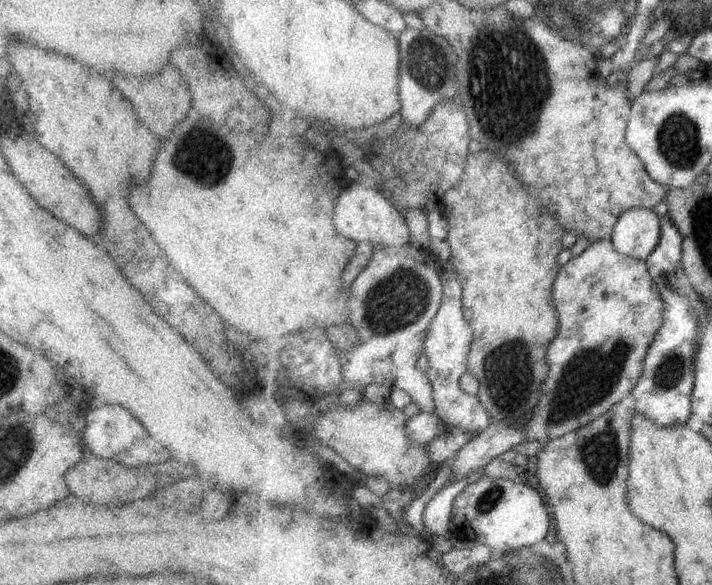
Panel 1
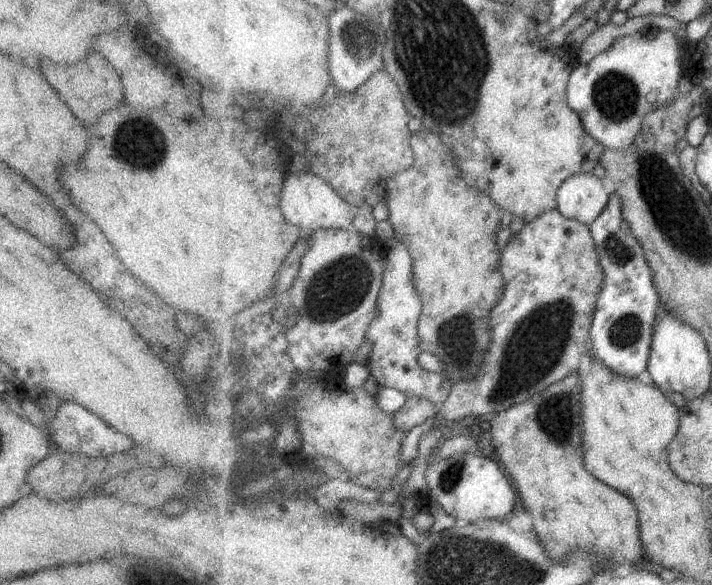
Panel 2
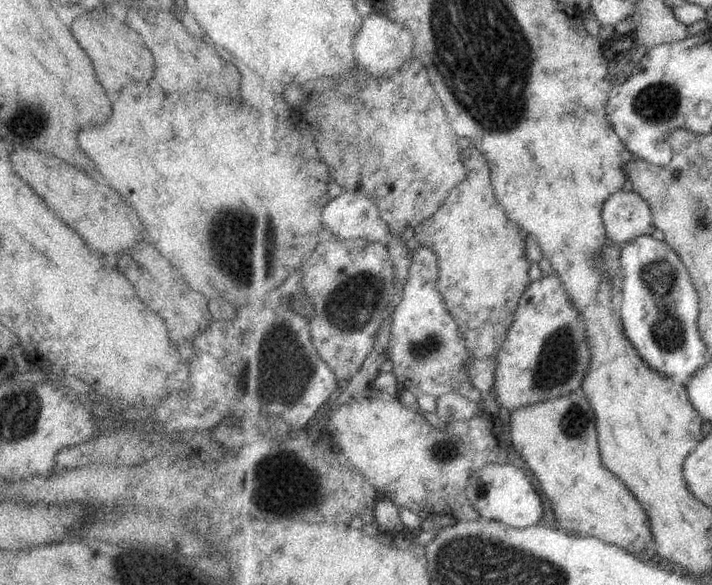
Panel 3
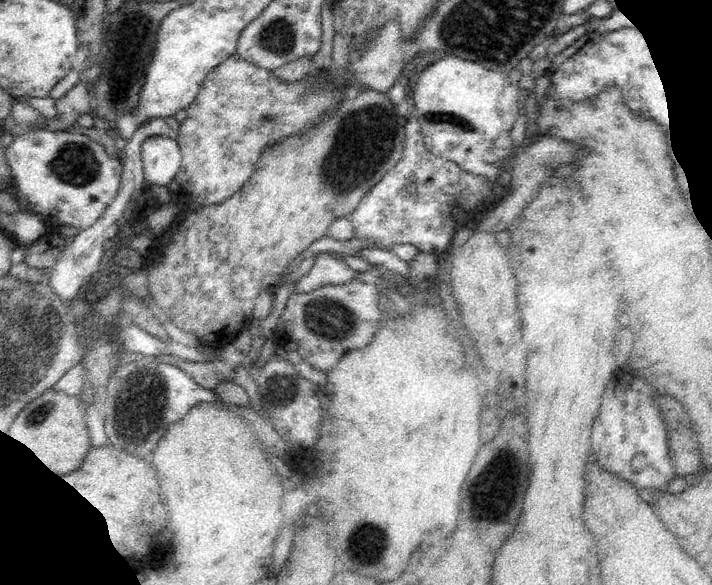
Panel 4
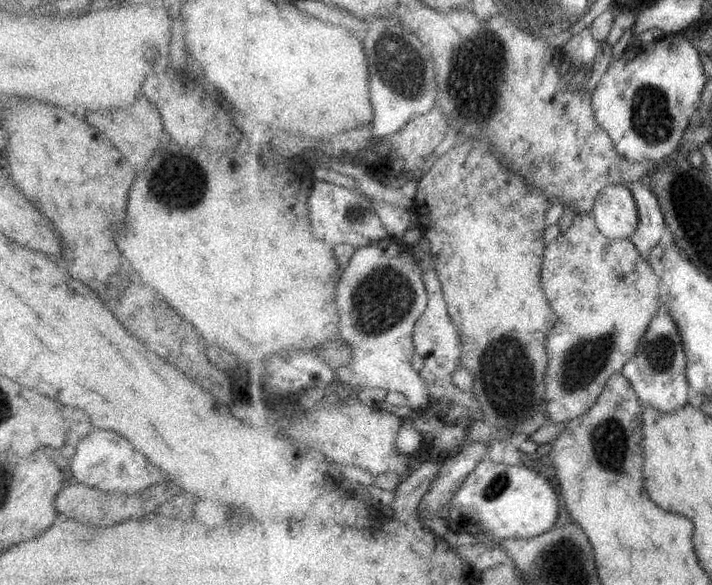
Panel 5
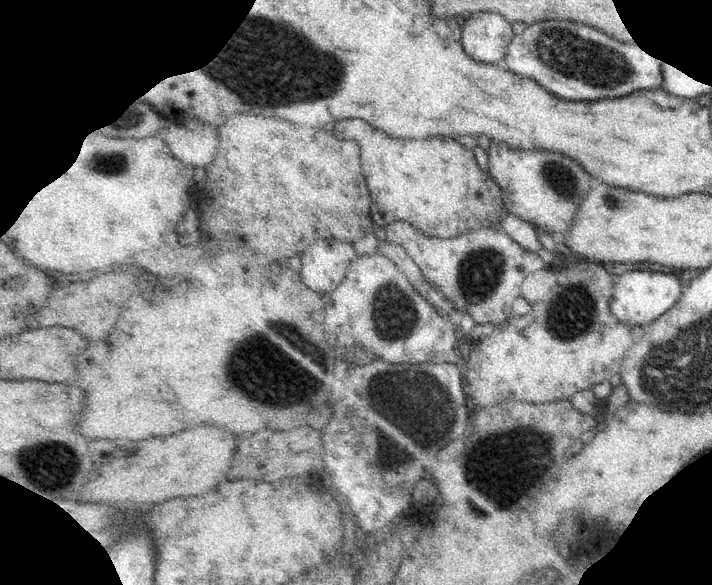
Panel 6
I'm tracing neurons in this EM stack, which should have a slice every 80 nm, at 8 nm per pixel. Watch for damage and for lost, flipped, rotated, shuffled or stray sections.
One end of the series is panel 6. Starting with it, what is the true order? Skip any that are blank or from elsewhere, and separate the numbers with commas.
6, 3, 2, 1, 5, 4

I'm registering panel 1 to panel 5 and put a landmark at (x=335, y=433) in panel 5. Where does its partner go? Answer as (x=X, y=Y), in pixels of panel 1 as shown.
(x=340, y=428)

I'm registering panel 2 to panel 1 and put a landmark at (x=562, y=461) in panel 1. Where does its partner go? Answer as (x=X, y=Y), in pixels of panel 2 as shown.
(x=520, y=430)

